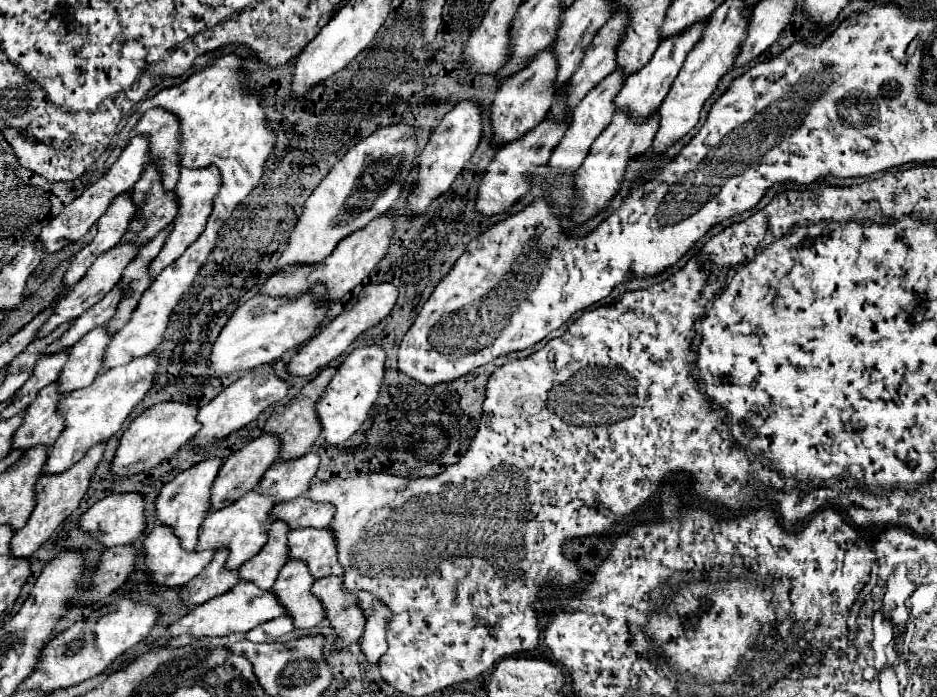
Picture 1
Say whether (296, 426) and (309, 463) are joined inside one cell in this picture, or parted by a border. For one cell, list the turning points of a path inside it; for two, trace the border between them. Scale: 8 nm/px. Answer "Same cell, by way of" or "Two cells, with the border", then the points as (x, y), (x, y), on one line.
Two cells, with the border (278, 459), (283, 462), (300, 459), (314, 445), (319, 444)

